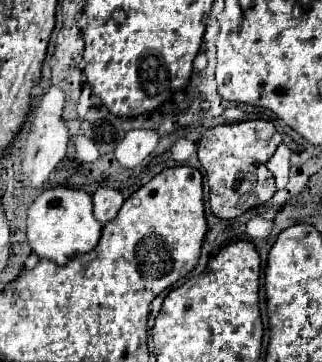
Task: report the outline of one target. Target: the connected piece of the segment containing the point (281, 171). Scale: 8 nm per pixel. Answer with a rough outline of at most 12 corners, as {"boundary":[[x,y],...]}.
{"boundary":[[279,145],[267,167],[277,179],[277,187],[285,187],[289,177],[291,151]]}

